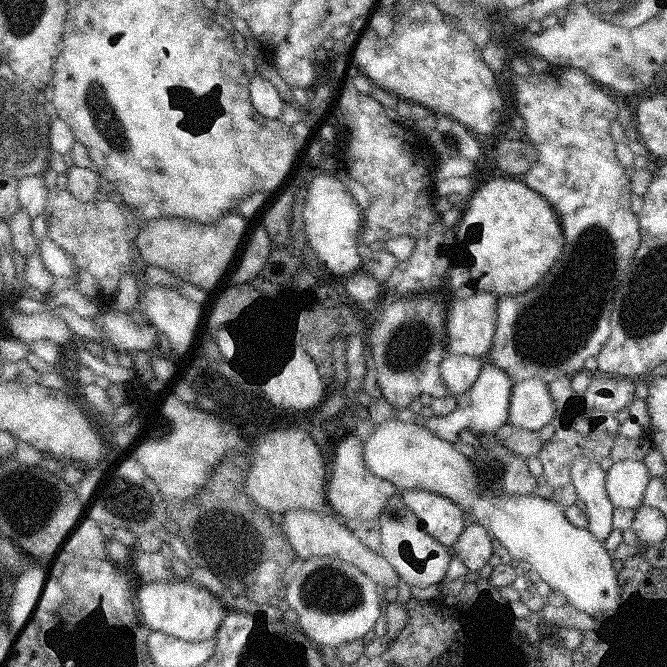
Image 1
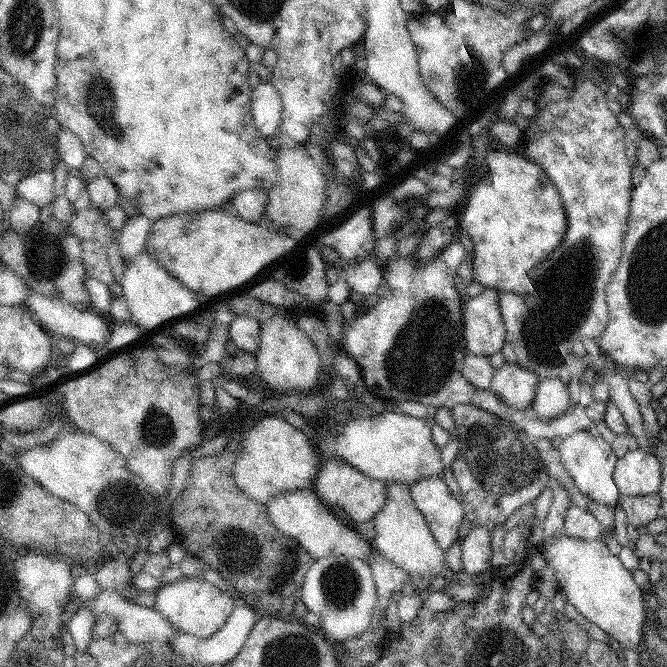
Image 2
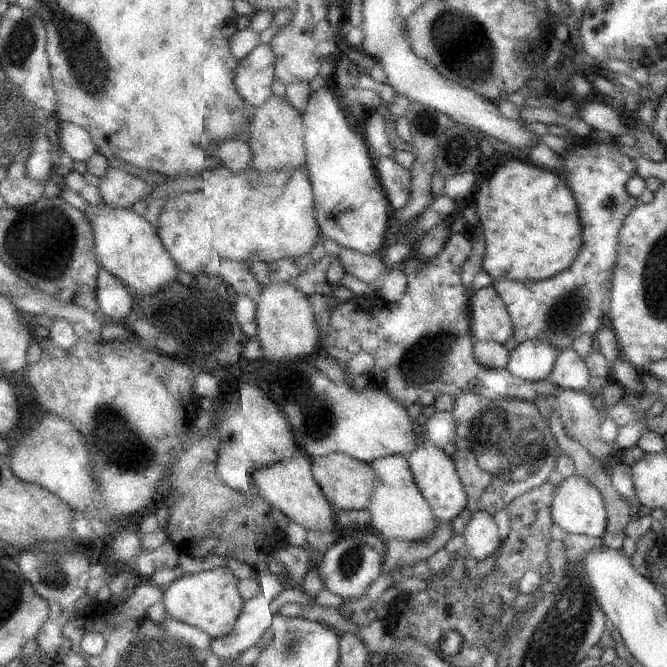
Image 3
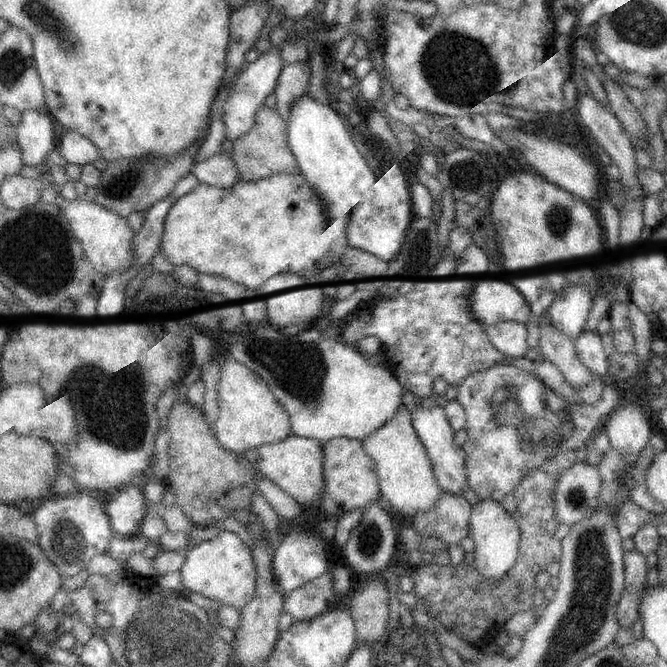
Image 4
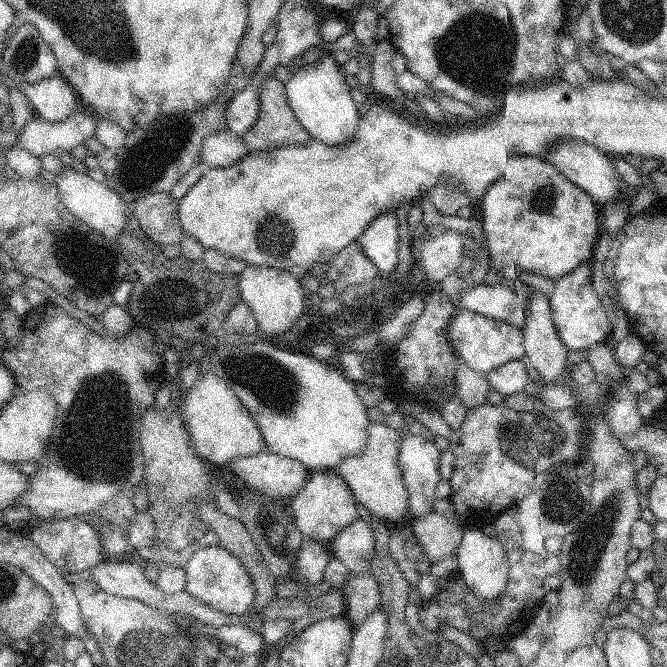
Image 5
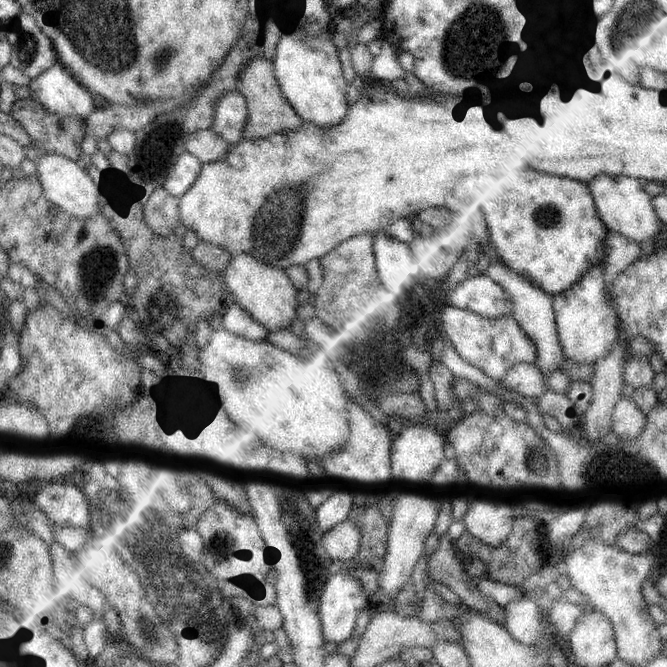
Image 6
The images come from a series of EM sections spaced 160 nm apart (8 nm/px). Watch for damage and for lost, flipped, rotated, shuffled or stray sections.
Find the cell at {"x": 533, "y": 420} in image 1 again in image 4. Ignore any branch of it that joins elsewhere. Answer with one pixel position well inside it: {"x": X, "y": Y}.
{"x": 590, "y": 348}

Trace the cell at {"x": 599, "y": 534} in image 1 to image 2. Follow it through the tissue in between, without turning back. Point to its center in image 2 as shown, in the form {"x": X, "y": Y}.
{"x": 599, "y": 478}

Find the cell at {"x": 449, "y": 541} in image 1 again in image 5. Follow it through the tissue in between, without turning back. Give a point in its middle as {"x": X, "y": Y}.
{"x": 419, "y": 459}

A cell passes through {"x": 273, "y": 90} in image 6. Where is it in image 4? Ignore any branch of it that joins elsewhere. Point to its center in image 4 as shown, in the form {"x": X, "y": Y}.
{"x": 264, "y": 152}

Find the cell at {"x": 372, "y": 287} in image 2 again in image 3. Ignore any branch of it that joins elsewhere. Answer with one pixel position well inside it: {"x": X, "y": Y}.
{"x": 368, "y": 268}

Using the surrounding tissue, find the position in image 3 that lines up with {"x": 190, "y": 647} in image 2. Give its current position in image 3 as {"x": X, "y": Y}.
{"x": 191, "y": 652}

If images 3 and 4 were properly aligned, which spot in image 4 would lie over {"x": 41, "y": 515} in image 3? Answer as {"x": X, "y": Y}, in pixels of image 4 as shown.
{"x": 50, "y": 484}

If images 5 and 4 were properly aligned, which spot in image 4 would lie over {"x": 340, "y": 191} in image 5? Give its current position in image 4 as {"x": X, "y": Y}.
{"x": 328, "y": 198}

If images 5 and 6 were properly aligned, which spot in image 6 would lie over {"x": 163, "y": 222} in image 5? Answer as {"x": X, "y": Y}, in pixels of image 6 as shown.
{"x": 158, "y": 226}

